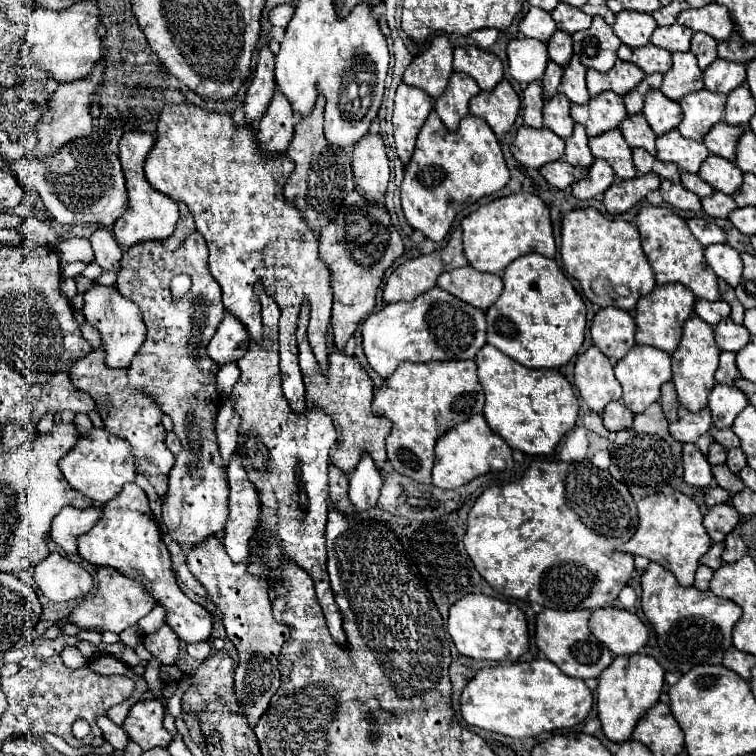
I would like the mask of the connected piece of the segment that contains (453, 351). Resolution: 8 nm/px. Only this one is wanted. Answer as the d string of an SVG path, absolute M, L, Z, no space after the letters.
M433 287L411 303L387 303L363 323L363 351L373 371L387 379L401 361L429 363L449 359L475 359L485 341L485 313L459 301L447 291Z

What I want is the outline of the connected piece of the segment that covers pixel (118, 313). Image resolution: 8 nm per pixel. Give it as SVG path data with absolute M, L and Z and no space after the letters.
M93 285L85 293L83 315L85 315L87 323L91 323L101 335L101 345L105 349L105 365L109 369L127 369L131 359L141 349L141 345L147 337L143 319L139 317L139 307L135 307L133 301L127 301L125 297L121 297L121 293L115 287Z

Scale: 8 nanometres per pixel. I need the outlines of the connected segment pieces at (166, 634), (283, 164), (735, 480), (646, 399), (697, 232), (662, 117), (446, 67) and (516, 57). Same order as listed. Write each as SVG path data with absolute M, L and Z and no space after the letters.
M167 625L143 639L143 647L155 655L163 665L173 665L179 657L179 639Z
M175 105L175 109L167 109L167 113L163 113L163 117L159 119L157 123L157 141L155 141L155 147L149 155L149 159L145 161L145 177L147 181L159 191L159 193L165 193L167 197L171 197L173 201L177 203L185 203L189 207L189 211L193 213L195 217L195 225L197 225L197 231L205 237L207 241L207 247L209 247L209 267L211 267L211 273L213 277L217 279L217 283L221 285L223 289L223 305L225 309L235 315L245 331L249 333L249 339L255 341L257 345L263 341L263 325L261 325L261 307L259 307L259 297L257 293L253 291L253 287L257 283L263 285L265 293L269 297L273 297L273 301L279 305L281 309L281 323L279 323L279 353L281 353L281 379L283 379L283 395L287 397L289 405L291 405L291 411L293 413L303 413L307 409L307 403L305 403L305 387L303 387L303 379L301 379L301 371L299 371L299 351L297 351L297 339L295 339L295 331L297 331L297 317L299 317L299 311L301 311L301 305L303 305L303 299L309 301L309 307L311 307L311 319L309 319L309 329L307 329L307 337L309 337L309 345L317 357L317 363L319 363L319 369L325 373L329 369L329 361L327 361L327 335L329 335L329 323L331 323L331 285L329 285L329 273L327 273L327 265L323 265L323 261L319 261L319 241L315 239L315 235L311 235L311 229L307 227L307 223L301 219L301 213L289 203L285 201L283 197L283 185L287 183L289 175L293 171L293 163L287 159L287 155L275 155L275 157L267 157L263 155L263 151L257 147L255 143L255 129L253 127L235 127L233 125L233 119L229 113L223 113L223 115L217 115L217 113L203 113L203 109L195 107L195 105Z
M717 465L717 467L713 467L711 471L713 471L713 477L715 477L717 485L719 485L721 489L729 491L731 495L739 493L739 491L745 487L743 481L739 481L739 477L727 469L727 465Z
M635 345L621 361L615 363L615 377L623 387L623 403L629 407L635 415L643 413L651 403L659 399L659 387L665 381L671 381L671 357L655 347L643 347Z
M707 217L687 219L687 225L689 225L691 233L695 235L695 239L705 247L713 245L713 243L725 243L725 233Z
M651 89L651 93L645 95L643 115L645 115L649 127L655 131L655 135L663 135L679 125L681 107L677 101L667 99L661 91Z
M433 35L425 53L415 57L405 69L403 81L423 89L429 97L437 99L453 73L453 47L445 35Z
M523 37L523 39L513 39L507 45L507 59L509 59L509 75L517 83L527 85L543 77L549 55L543 41Z

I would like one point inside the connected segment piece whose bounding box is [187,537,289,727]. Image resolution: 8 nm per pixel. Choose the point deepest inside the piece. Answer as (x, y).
(245, 610)

